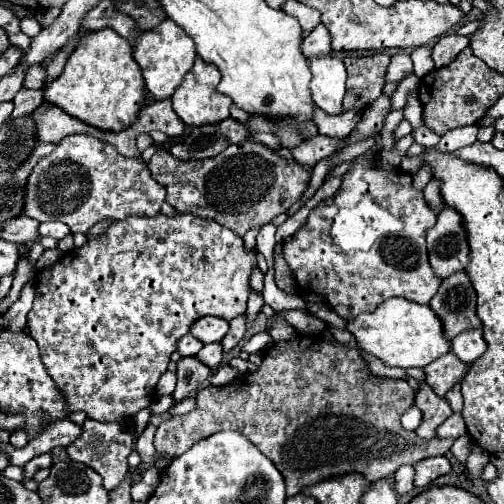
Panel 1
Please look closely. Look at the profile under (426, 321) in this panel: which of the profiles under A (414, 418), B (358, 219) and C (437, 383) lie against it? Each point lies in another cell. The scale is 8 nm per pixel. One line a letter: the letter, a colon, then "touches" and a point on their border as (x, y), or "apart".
A: apart
B: touches (387, 299)
C: touches (436, 359)

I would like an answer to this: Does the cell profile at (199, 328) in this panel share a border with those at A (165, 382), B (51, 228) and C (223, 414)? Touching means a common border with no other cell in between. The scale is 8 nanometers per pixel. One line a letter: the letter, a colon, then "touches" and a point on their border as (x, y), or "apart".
A: apart
B: apart
C: apart

